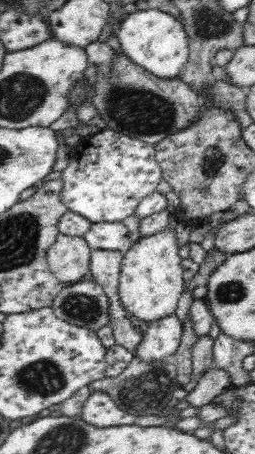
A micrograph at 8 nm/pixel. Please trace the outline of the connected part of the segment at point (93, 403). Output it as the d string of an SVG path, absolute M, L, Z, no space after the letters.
M93 392L84 403L78 417L95 428L112 428L112 426L122 425L163 426L168 422L166 417L158 417L158 415L136 417L124 413L114 404L110 395L104 392Z

